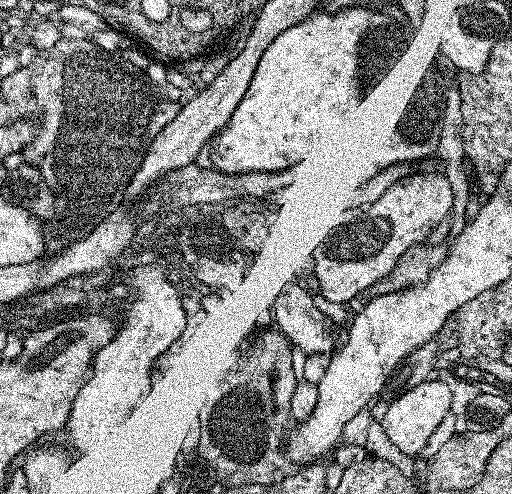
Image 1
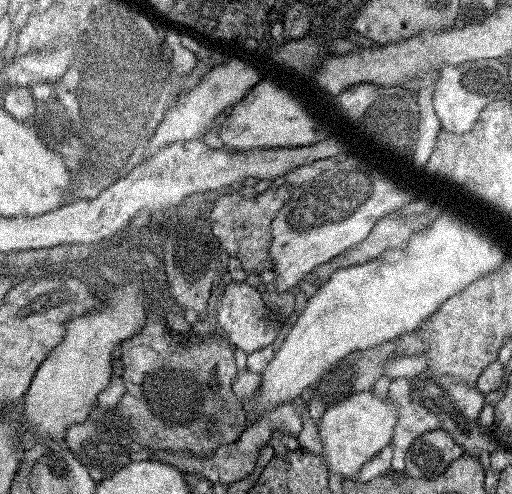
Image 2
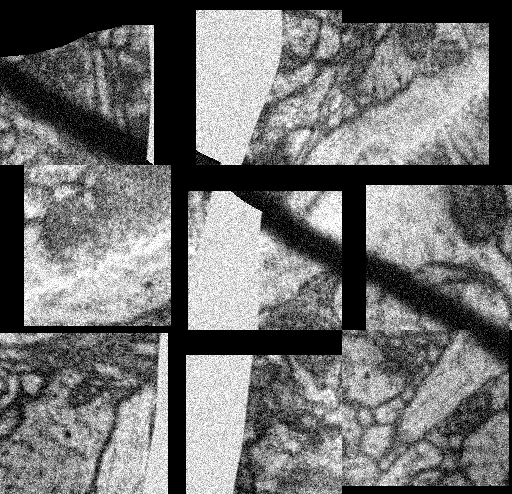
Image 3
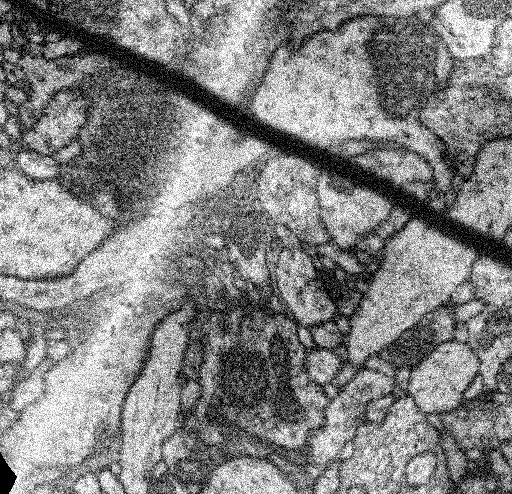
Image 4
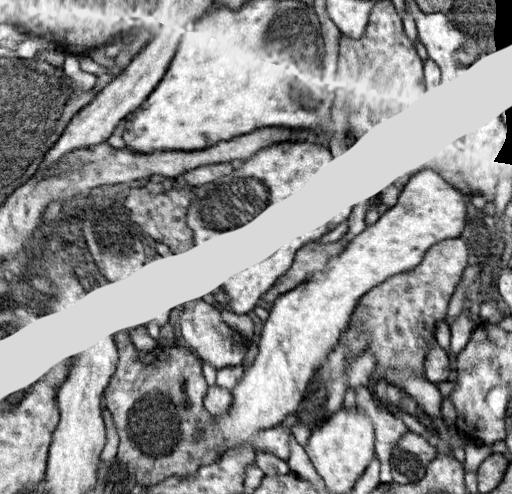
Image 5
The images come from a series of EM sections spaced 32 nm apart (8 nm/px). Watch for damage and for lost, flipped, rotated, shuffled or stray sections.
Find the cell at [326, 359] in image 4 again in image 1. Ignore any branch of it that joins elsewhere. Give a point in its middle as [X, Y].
[303, 400]

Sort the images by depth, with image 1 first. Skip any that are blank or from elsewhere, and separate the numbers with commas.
1, 5, 2, 3, 4

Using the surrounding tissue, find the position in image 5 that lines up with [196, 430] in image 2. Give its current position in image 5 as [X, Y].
[178, 455]

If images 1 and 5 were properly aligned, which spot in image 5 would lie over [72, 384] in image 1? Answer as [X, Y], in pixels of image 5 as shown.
[45, 428]

